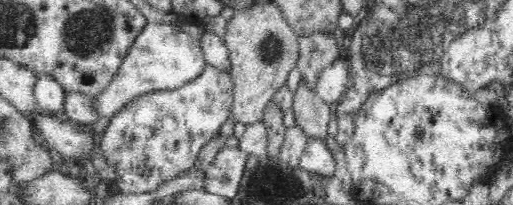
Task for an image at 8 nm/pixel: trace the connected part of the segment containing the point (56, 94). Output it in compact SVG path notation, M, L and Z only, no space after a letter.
M38 73L35 96L41 113L53 116L65 116L67 110L67 92L51 77Z

